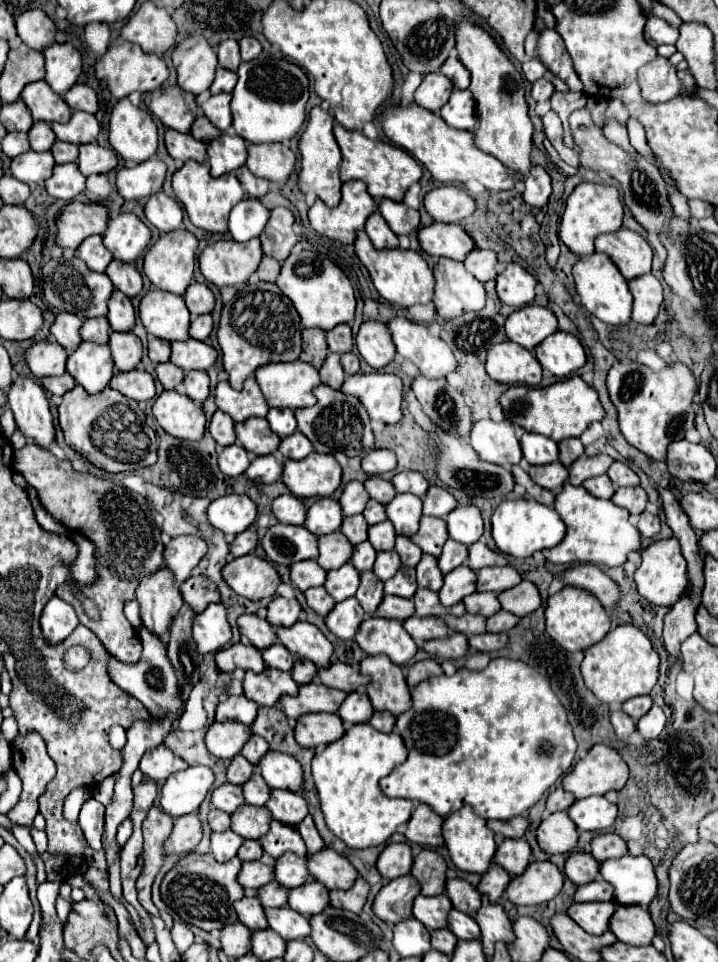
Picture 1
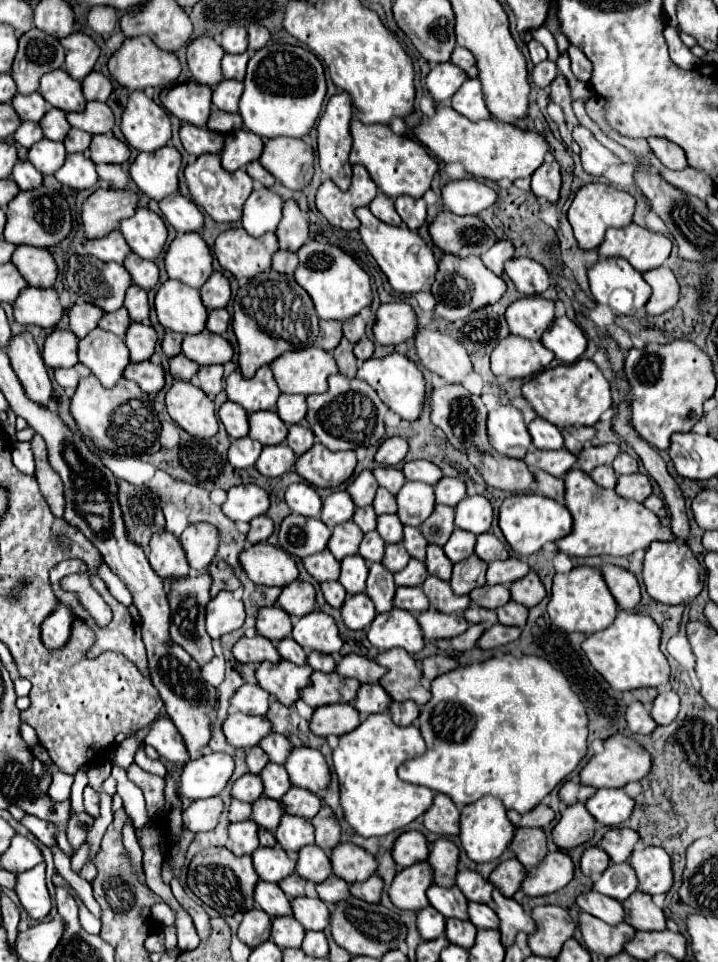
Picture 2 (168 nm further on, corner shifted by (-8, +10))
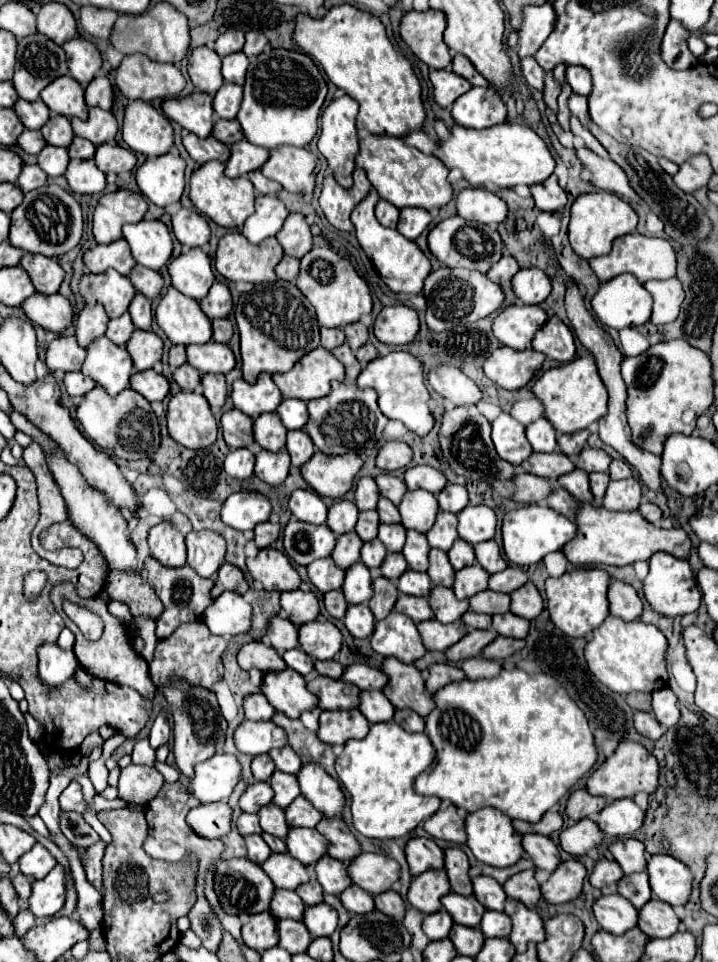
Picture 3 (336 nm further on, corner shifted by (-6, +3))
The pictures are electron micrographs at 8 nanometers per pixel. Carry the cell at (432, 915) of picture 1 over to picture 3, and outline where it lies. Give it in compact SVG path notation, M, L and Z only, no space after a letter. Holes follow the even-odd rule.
M447 894L441 898L443 908L449 912L453 922L477 928L481 922L481 916L485 908L473 898L473 896L459 896L459 894Z

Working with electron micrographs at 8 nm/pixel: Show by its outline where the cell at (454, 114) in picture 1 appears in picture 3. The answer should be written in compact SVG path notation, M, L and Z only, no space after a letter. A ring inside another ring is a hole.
M471 88L455 100L451 116L459 126L481 130L505 122L507 108L493 88Z

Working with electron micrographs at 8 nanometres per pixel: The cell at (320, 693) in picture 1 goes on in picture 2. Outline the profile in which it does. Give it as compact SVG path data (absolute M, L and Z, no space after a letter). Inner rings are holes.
M315 671L311 675L311 687L305 687L301 691L301 699L311 707L331 705L331 703L353 703L359 681L357 679L343 679L339 673L321 673Z

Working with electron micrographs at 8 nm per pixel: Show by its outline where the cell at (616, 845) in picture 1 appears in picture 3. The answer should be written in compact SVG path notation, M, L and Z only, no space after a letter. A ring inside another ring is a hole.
M621 838L609 844L609 852L615 862L621 866L623 874L643 872L645 870L645 846L635 838Z

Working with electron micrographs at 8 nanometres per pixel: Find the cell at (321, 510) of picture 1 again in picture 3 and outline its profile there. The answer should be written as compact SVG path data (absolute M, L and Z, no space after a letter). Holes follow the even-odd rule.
M339 500L339 502L335 502L335 504L329 508L327 526L329 526L335 534L351 532L351 530L355 528L357 514L359 514L359 510L355 508L353 502L349 502L349 500Z

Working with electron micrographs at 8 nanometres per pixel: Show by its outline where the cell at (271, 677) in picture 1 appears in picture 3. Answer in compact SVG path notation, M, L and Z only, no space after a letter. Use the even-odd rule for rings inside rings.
M291 668L267 672L263 676L261 692L277 712L283 712L289 718L299 718L301 712L317 706L317 696L307 690L303 676Z

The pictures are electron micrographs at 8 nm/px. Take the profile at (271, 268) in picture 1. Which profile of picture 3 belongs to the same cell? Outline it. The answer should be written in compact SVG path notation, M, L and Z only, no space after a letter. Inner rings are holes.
M283 256L283 260L275 268L275 274L281 280L295 282L295 276L299 274L299 260L297 258L291 258L291 256Z

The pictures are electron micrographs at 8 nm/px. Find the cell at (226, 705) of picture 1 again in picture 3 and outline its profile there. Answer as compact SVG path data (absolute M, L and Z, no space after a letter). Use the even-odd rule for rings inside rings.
M259 692L245 696L243 710L245 710L245 720L271 720L271 716L275 714L273 706Z

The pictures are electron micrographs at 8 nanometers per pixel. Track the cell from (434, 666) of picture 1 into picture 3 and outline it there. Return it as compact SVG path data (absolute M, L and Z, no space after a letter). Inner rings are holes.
M433 664L429 666L429 676L425 680L425 686L427 690L433 694L437 692L441 686L449 684L449 682L455 682L455 680L463 680L465 674L461 668L457 666L449 666L449 664Z

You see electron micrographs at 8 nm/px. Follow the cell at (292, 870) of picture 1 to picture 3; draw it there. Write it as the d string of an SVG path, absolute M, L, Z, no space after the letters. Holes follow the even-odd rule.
M321 856L321 860L315 864L315 874L317 874L317 882L321 884L325 894L339 896L339 892L343 892L347 886L351 886L351 880L349 880L345 868L347 868L345 862L339 862L331 856Z

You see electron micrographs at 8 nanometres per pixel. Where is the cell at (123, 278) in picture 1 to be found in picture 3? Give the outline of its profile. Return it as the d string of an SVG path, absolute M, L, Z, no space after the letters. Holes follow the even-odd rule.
M135 266L133 272L129 274L129 280L131 284L135 286L137 292L141 292L143 296L147 296L149 300L153 300L155 296L159 296L161 288L163 288L163 278L159 272L155 270L149 270L145 266Z

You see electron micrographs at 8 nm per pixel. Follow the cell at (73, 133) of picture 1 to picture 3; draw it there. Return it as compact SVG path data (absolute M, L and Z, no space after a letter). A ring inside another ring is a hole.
M89 108L89 118L79 120L71 118L71 126L75 136L91 140L95 146L101 142L111 142L117 134L117 120L111 112L105 112L101 108Z

